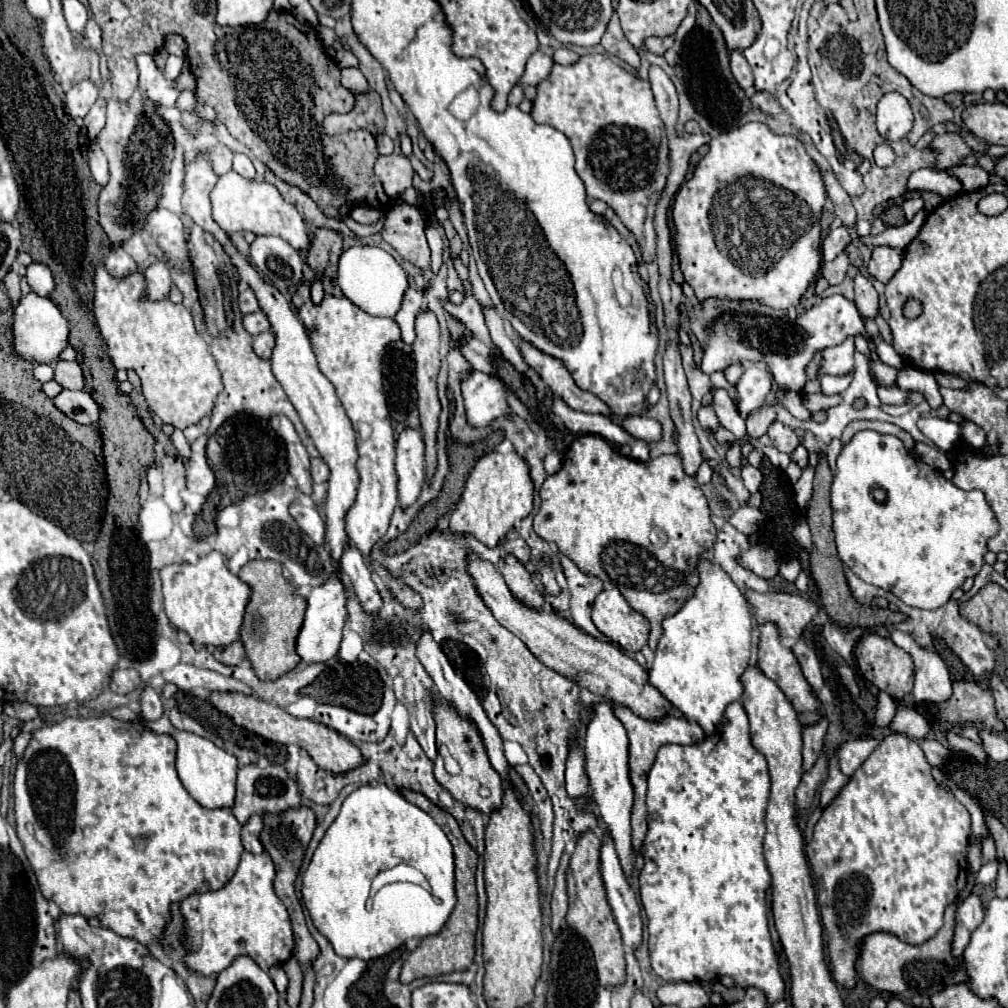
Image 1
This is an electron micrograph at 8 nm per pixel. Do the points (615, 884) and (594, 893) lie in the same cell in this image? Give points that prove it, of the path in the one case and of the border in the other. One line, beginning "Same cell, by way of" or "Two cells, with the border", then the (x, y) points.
Two cells, with the border (602, 847), (599, 851), (599, 857), (603, 887), (606, 889), (607, 899), (610, 903), (615, 923), (618, 923), (619, 926)

